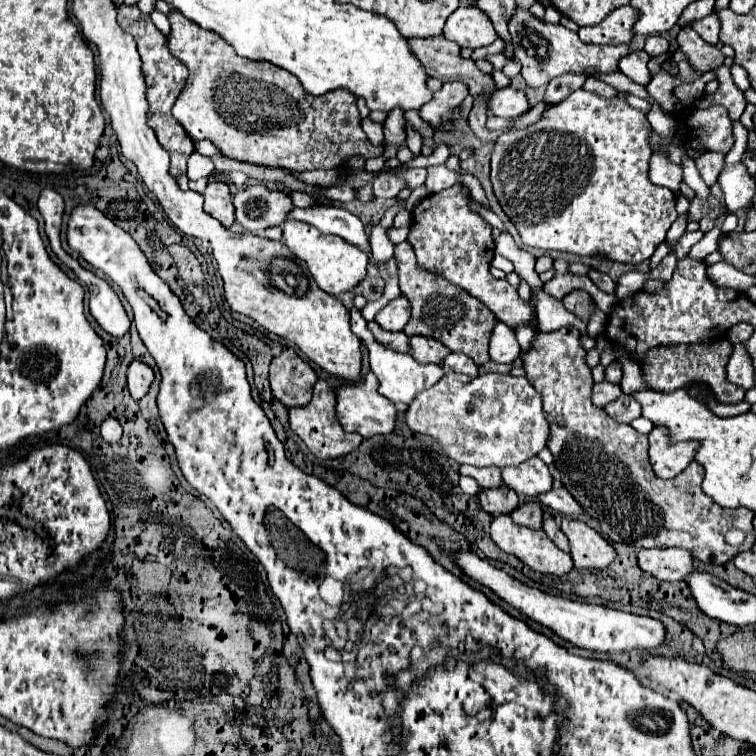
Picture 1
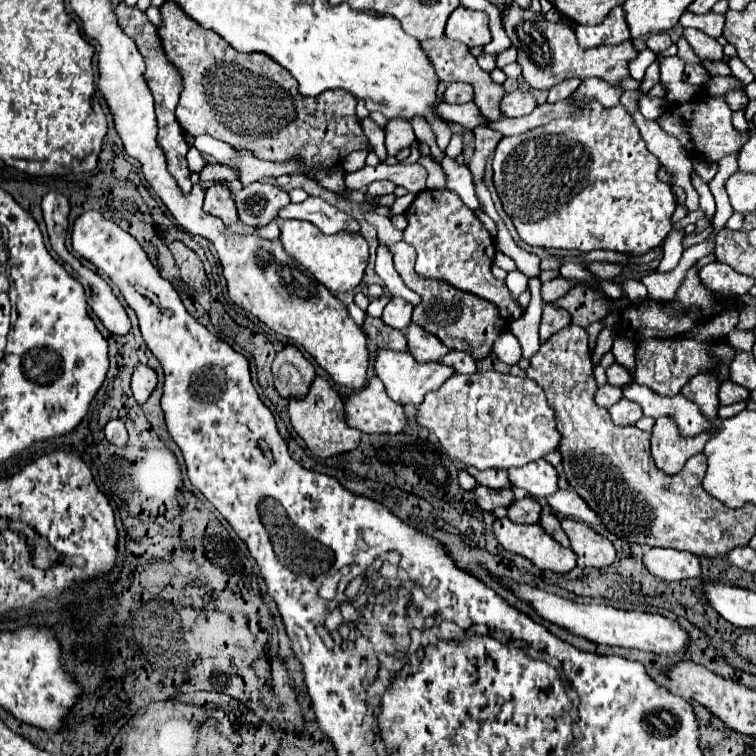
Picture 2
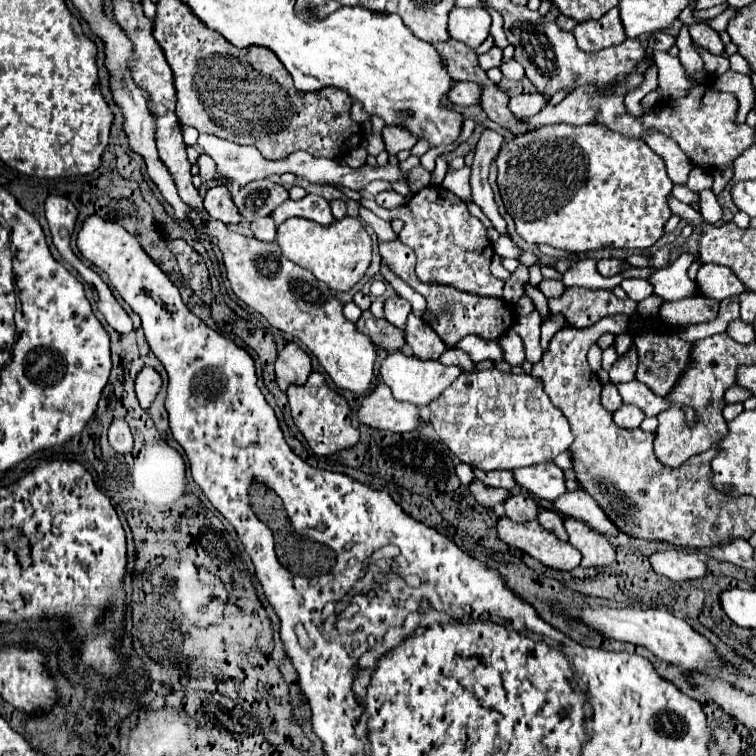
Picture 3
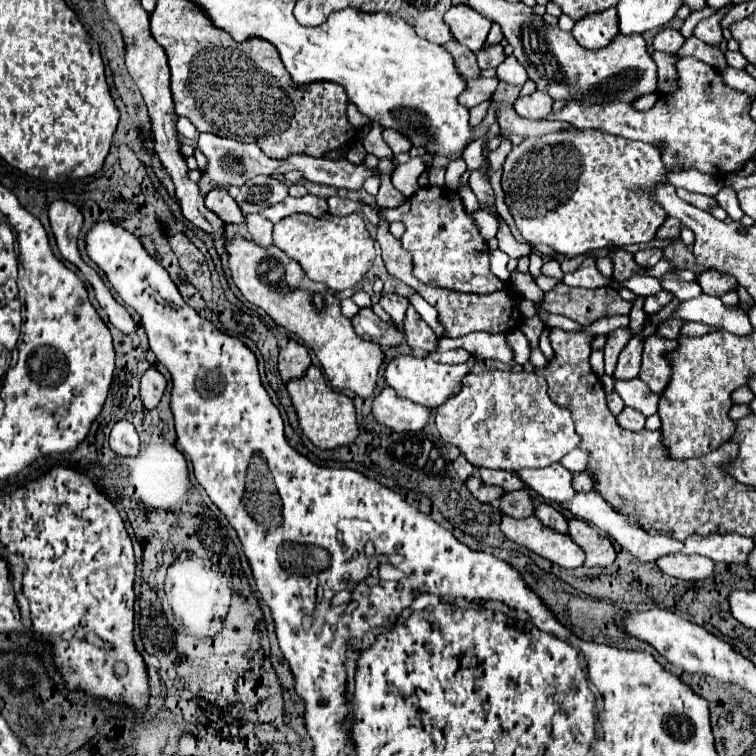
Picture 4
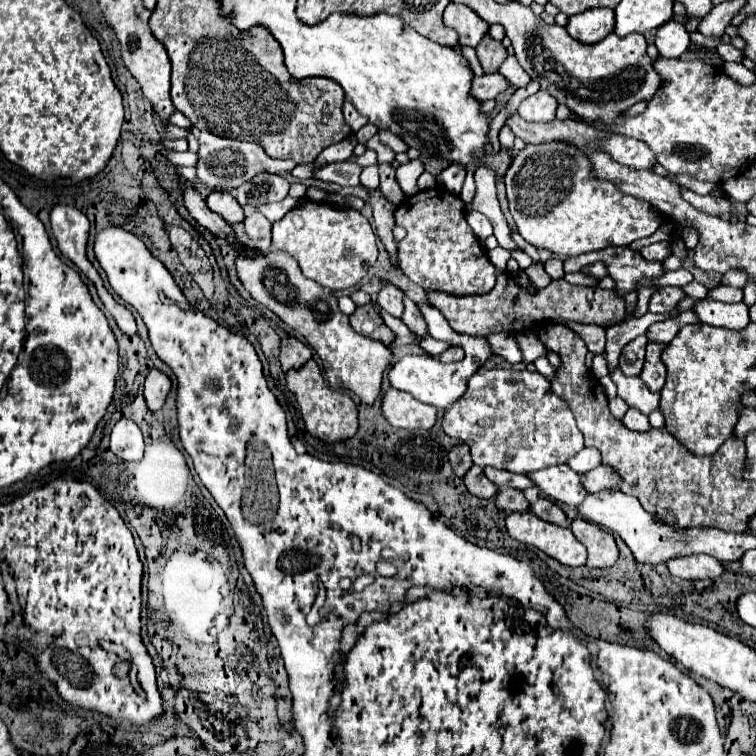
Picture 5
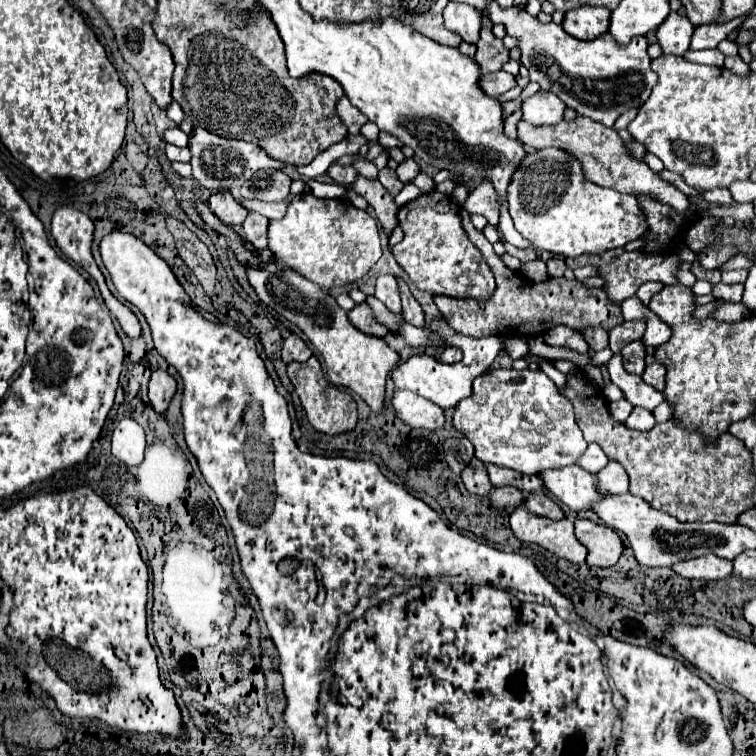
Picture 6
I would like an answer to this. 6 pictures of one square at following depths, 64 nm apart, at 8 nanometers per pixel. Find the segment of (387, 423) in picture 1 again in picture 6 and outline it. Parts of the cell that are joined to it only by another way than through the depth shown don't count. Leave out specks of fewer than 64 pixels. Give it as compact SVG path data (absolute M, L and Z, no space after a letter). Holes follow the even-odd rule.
M394 390L392 396L394 414L410 428L424 428L424 430L438 430L446 418L444 410L422 396L416 396L408 390Z

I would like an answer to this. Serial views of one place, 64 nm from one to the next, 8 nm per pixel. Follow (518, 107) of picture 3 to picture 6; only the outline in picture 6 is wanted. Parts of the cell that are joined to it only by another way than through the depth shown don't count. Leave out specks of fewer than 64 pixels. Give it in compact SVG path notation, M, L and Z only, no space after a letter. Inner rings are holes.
M536 92L522 104L522 118L530 124L556 124L562 120L564 102L552 92Z

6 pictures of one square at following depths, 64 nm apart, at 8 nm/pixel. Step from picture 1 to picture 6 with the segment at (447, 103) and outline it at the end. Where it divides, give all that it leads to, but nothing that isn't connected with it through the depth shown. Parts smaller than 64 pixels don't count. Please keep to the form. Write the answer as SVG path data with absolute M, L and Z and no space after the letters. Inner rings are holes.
M500 70L496 74L486 74L486 76L480 76L480 88L486 96L492 96L492 98L498 98L500 94L508 92L510 88L516 86L516 80L514 76L510 76L508 72Z

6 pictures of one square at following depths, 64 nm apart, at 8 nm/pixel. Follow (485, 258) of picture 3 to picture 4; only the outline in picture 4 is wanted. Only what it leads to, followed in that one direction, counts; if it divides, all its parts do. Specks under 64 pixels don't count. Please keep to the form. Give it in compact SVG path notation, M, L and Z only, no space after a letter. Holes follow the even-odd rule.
M426 186L420 188L402 206L394 210L382 210L378 214L386 220L400 220L406 226L400 242L412 254L414 276L420 282L472 294L492 294L506 286L490 272L490 248L482 240L480 230L472 214L466 212L458 192Z

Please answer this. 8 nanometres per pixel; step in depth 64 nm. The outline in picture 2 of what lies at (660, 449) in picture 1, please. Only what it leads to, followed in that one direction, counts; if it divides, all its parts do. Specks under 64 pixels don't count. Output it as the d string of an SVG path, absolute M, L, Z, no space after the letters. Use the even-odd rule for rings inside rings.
M658 418L656 426L652 430L652 458L654 464L664 472L664 474L678 474L686 460L700 454L704 444L708 442L708 436L704 432L694 438L682 438L676 432L676 424L668 418Z

